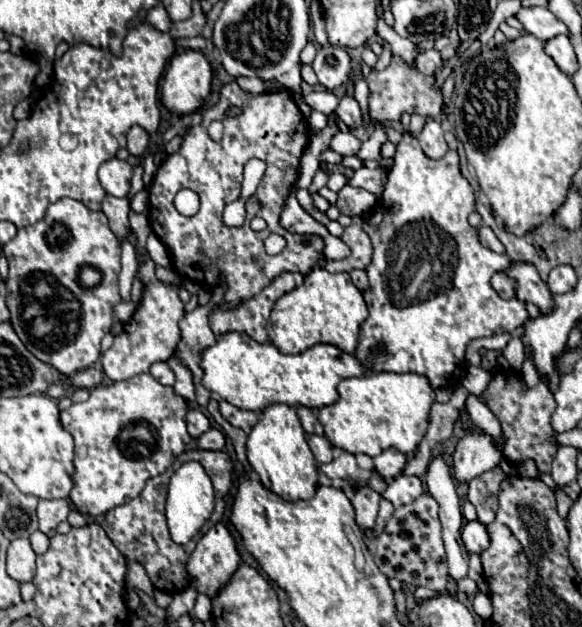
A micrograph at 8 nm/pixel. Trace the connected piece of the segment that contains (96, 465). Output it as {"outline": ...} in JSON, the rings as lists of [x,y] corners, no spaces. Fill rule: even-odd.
{"outline":[[[140,373],[126,381],[98,385],[90,391],[90,399],[84,403],[74,403],[70,409],[60,411],[60,421],[64,429],[74,437],[76,455],[74,455],[74,489],[70,491],[70,499],[82,515],[100,517],[112,507],[124,505],[136,495],[140,495],[144,483],[160,473],[164,473],[174,459],[192,443],[192,437],[186,429],[186,413],[188,403],[180,395],[176,395],[174,387],[166,387],[158,383],[152,375]]]}

